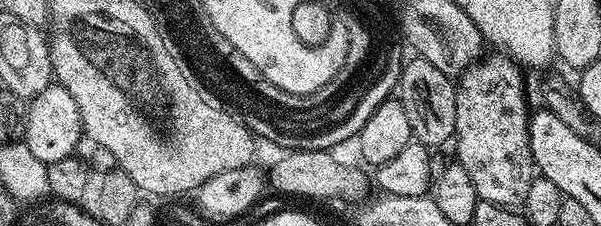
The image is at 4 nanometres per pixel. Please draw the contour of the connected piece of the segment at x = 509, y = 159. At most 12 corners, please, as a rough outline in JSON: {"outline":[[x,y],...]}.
{"outline":[[523,68],[457,80],[452,146],[479,199],[518,209],[536,177]]}

